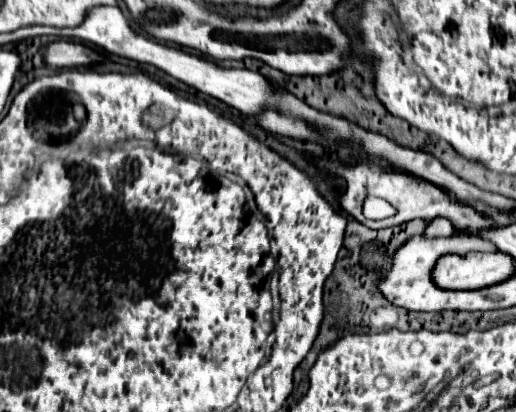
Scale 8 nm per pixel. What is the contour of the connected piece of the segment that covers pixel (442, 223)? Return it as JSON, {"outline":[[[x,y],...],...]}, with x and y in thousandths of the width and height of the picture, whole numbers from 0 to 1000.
{"outline":[[[845,529],[841,544],[833,544],[826,553],[826,568],[837,573],[837,578],[845,578],[845,573],[880,573],[884,558],[876,553],[876,544],[864,529]]]}

